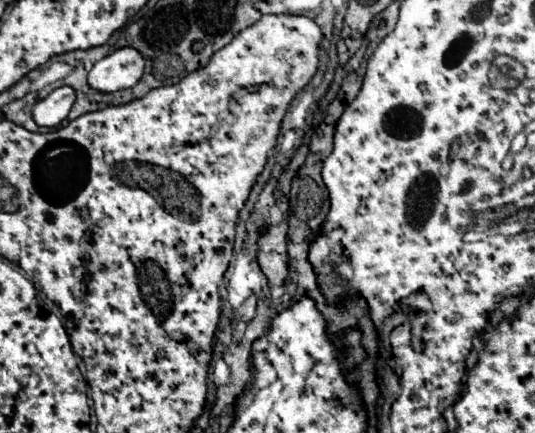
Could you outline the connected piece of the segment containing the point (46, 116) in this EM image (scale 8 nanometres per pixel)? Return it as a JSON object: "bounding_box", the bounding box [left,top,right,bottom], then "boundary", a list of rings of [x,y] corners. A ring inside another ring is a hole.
{"bounding_box":[34,85,76,127],"boundary":[[[64,85],[64,87],[58,87],[54,89],[48,97],[44,97],[42,101],[38,101],[34,105],[34,121],[40,125],[40,127],[56,127],[60,125],[76,100],[76,93],[72,87]]]}

